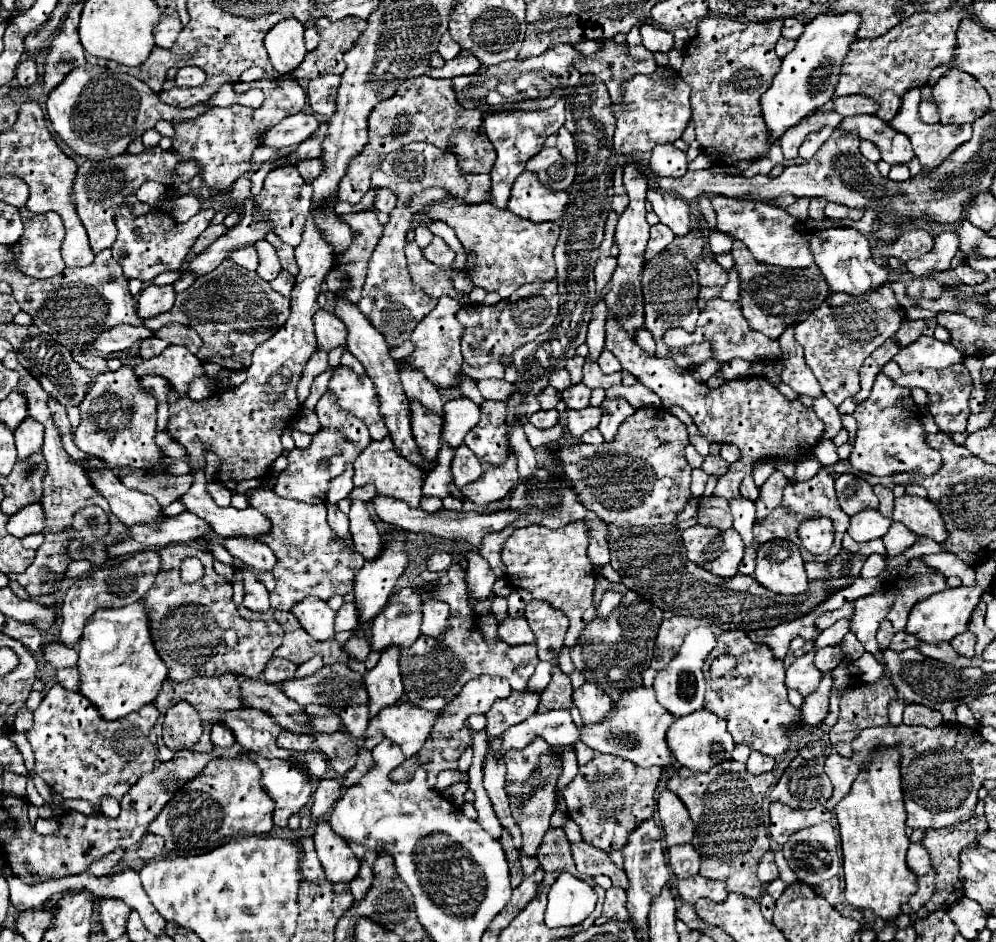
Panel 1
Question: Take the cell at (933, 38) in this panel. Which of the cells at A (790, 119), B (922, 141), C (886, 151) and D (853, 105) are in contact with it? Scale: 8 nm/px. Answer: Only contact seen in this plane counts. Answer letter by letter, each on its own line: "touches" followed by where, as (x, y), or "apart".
A: touches (841, 67)
B: touches (901, 101)
C: touches (882, 118)
D: touches (862, 95)

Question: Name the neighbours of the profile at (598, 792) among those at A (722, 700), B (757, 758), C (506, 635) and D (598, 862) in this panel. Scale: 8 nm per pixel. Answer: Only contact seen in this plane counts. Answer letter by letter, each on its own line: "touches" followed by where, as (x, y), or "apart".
A: apart
B: apart
C: apart
D: touches (596, 847)

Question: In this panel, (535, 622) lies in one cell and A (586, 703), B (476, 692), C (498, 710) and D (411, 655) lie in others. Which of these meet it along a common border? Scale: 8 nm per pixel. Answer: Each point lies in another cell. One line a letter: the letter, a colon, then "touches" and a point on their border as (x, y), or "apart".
A: apart
B: apart
C: apart
D: touches (536, 652)

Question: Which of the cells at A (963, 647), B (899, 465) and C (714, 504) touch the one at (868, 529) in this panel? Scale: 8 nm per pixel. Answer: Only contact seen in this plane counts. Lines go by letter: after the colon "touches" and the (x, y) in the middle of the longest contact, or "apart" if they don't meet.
A: apart
B: apart
C: apart

